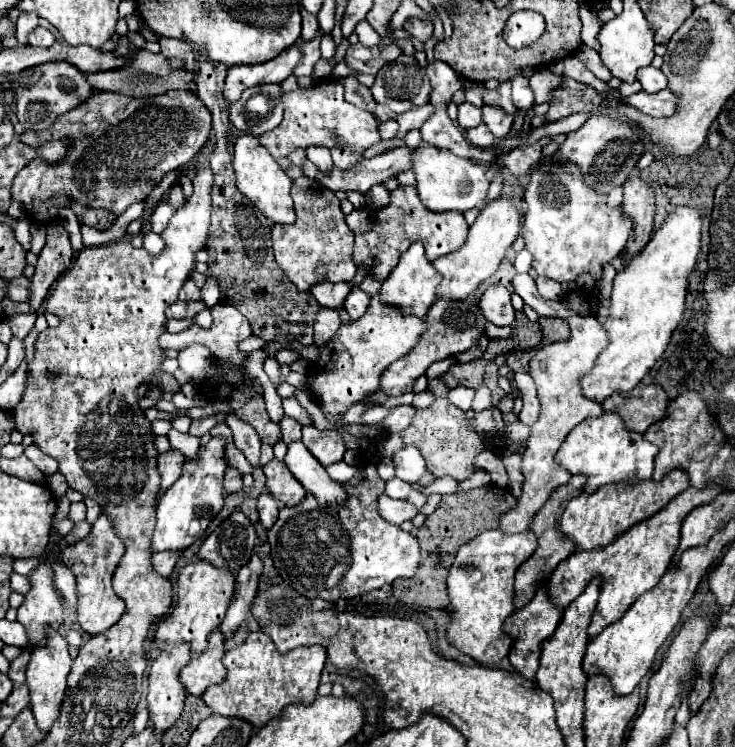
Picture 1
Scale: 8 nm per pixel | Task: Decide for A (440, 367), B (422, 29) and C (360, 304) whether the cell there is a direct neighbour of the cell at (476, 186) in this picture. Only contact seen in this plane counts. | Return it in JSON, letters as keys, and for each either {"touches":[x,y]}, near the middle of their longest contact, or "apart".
{"A":"apart","B":"apart","C":"apart"}

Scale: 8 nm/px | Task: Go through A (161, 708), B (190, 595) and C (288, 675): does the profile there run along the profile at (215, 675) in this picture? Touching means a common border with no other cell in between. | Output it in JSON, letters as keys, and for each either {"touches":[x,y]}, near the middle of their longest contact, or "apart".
{"A":{"touches":[179,675]},"B":{"touches":[207,643]},"C":{"touches":[225,674]}}

